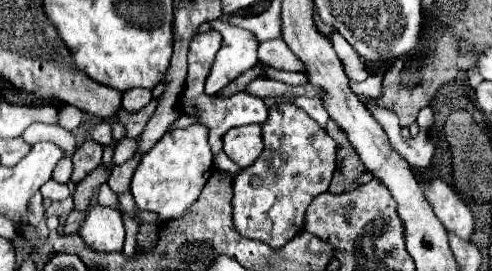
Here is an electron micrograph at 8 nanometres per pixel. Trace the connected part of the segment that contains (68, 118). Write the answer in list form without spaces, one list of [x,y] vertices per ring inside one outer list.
[[[62,105],[58,115],[60,115],[58,117],[58,125],[68,129],[68,131],[74,131],[82,123],[82,111],[76,109],[74,105]]]

